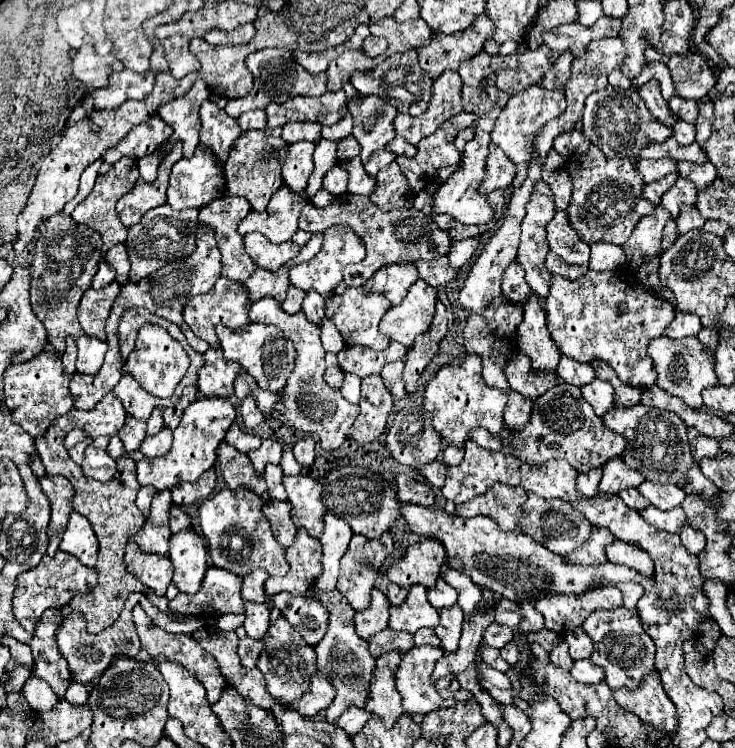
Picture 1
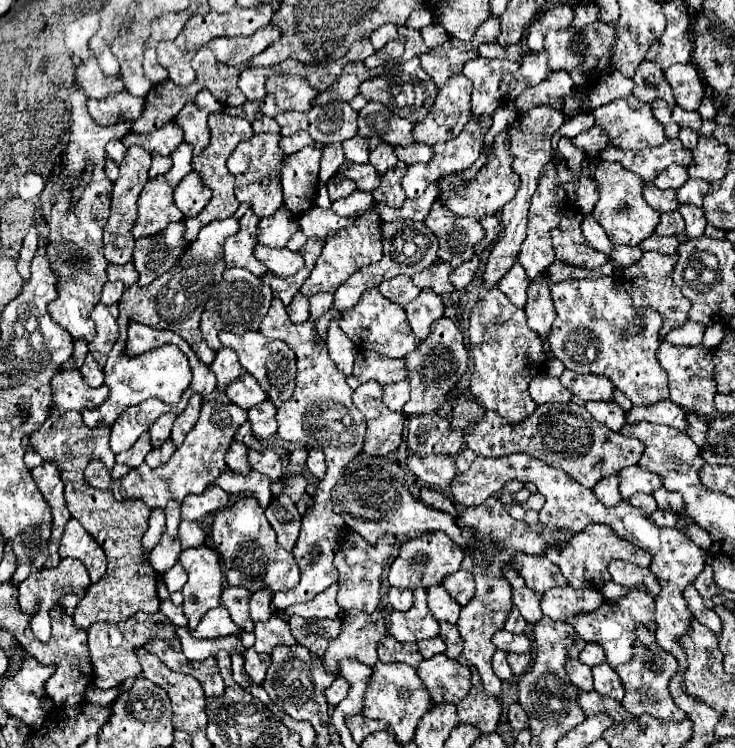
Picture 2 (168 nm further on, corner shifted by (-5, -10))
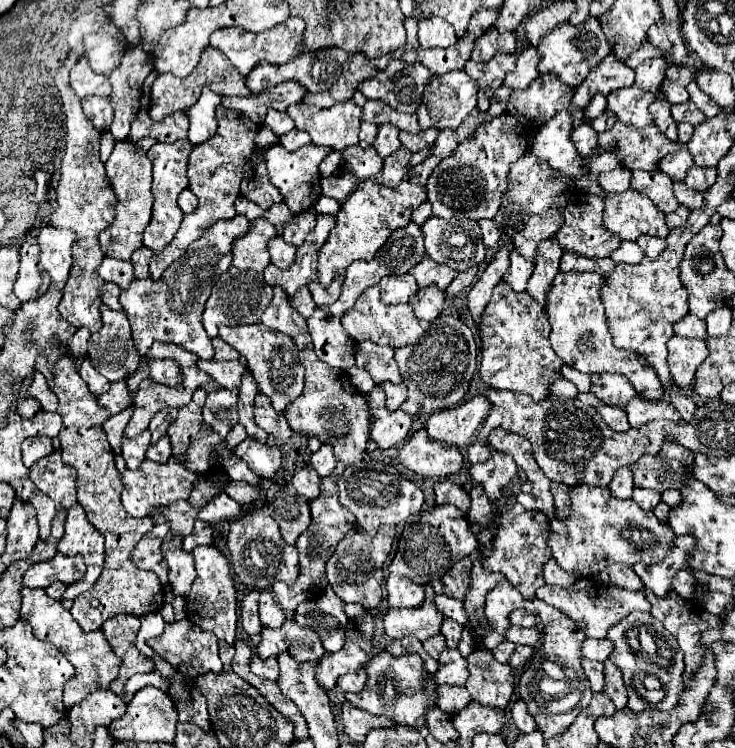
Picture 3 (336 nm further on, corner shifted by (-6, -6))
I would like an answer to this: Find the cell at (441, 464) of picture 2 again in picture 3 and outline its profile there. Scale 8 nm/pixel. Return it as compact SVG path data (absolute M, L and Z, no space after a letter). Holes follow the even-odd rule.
M426 428L416 430L410 436L410 440L402 446L400 462L420 476L438 476L438 478L458 474L460 468L464 466L460 450L452 444L432 440L426 434Z

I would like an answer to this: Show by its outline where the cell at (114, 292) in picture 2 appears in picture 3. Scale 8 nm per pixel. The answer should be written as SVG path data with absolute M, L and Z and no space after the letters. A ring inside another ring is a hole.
M106 284L106 288L104 288L104 294L102 294L102 300L104 300L104 304L108 306L108 308L112 308L112 310L120 310L122 306L120 306L120 302L118 302L118 294L120 294L120 288L116 286L116 284Z

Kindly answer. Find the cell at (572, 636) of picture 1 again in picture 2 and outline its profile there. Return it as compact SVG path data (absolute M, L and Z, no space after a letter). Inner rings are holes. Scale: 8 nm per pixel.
M585 644L583 652L579 654L579 660L587 666L599 666L605 662L605 654L603 654L603 648L599 644Z

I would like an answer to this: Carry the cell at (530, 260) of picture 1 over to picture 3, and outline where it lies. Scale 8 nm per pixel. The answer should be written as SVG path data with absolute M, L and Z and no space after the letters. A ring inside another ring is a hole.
M526 152L520 160L516 160L510 166L508 190L502 196L502 204L500 204L494 220L512 238L514 246L518 248L518 252L524 258L534 260L538 242L552 238L558 232L558 228L562 226L562 212L568 204L566 190L570 196L570 184L572 184L572 180L566 180L566 176L562 176L562 172L554 172L554 168L550 168L550 164L546 164L546 160L542 160L530 152Z

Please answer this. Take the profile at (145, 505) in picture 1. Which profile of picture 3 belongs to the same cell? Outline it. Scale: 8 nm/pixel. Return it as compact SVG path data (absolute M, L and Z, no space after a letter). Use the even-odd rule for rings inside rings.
M156 524L134 548L132 562L142 570L152 570L158 574L162 586L168 584L168 564L160 552L160 544L170 530L170 524Z

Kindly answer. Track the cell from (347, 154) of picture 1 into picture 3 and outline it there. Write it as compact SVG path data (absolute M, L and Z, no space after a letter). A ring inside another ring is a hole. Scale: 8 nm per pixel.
M362 122L362 126L360 126L360 146L362 148L368 148L374 144L376 130L378 130L378 126L374 126L370 122Z

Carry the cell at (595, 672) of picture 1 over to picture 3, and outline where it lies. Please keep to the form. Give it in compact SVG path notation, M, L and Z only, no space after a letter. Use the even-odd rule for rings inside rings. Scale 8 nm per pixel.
M610 660L604 662L604 672L606 672L606 688L604 688L604 692L612 698L614 706L618 710L622 710L626 706L626 700L628 700L624 680L622 680L622 672Z

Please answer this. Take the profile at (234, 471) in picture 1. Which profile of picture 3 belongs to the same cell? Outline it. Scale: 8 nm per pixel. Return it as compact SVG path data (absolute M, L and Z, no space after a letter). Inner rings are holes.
M236 424L236 426L228 432L228 436L226 436L226 444L228 444L228 448L234 448L234 446L238 446L244 438L246 438L246 430L242 428L242 424Z

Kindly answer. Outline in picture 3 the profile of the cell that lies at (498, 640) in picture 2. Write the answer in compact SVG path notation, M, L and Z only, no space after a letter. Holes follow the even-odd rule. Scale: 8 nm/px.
M510 626L506 632L506 640L514 642L514 644L528 644L528 646L536 646L540 638L538 628L520 628L520 626Z

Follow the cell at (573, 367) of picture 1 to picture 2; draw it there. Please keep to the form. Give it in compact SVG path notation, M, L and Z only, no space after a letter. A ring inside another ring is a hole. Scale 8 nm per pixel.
M565 370L561 374L561 384L579 396L583 402L589 400L613 400L613 384L605 376L583 374Z

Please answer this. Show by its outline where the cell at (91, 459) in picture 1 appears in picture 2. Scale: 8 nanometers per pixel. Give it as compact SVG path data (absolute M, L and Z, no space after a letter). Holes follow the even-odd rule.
M207 400L201 406L201 416L197 424L185 436L185 442L175 450L169 462L163 464L161 468L151 470L147 464L143 464L122 479L117 479L109 474L107 466L103 466L99 458L91 458L91 462L85 468L85 480L93 490L97 488L111 490L113 496L119 501L141 498L149 508L165 508L169 500L183 500L187 494L201 494L217 476L221 476L227 470L225 454L231 446L233 434L245 420L247 420L247 412L243 408L237 408L231 402L225 404L225 402Z

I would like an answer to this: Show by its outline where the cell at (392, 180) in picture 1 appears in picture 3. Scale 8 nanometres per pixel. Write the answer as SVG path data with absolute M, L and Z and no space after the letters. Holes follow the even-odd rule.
M400 148L398 152L394 152L392 156L388 156L384 160L384 168L382 168L382 176L380 182L386 184L388 188L396 188L402 180L402 176L408 172L408 160L410 160L412 152L408 148Z

